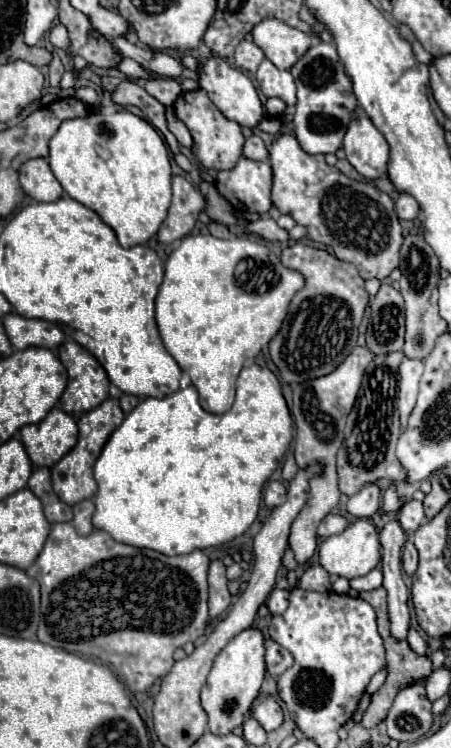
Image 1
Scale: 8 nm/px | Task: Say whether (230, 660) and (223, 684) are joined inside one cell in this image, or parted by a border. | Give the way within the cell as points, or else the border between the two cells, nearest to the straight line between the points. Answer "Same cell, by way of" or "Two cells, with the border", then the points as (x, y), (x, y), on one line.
Same cell, by way of (221, 673)

